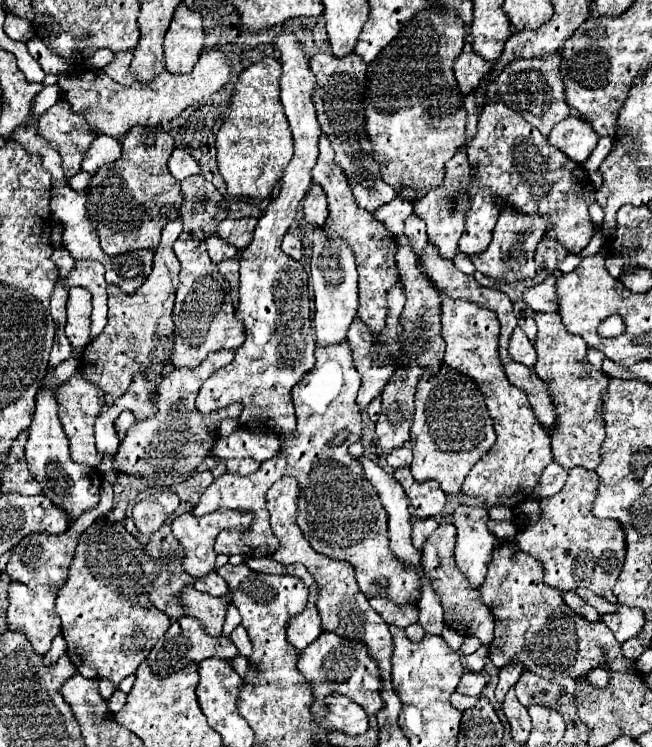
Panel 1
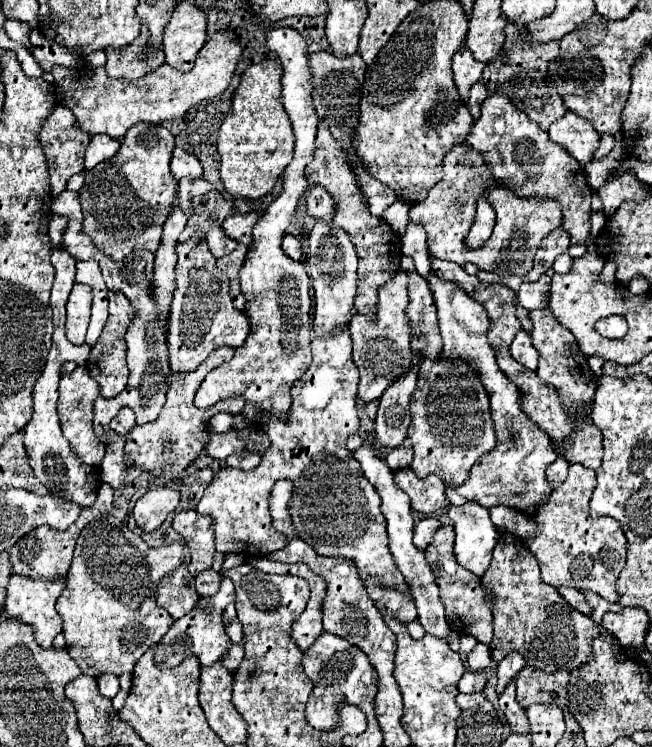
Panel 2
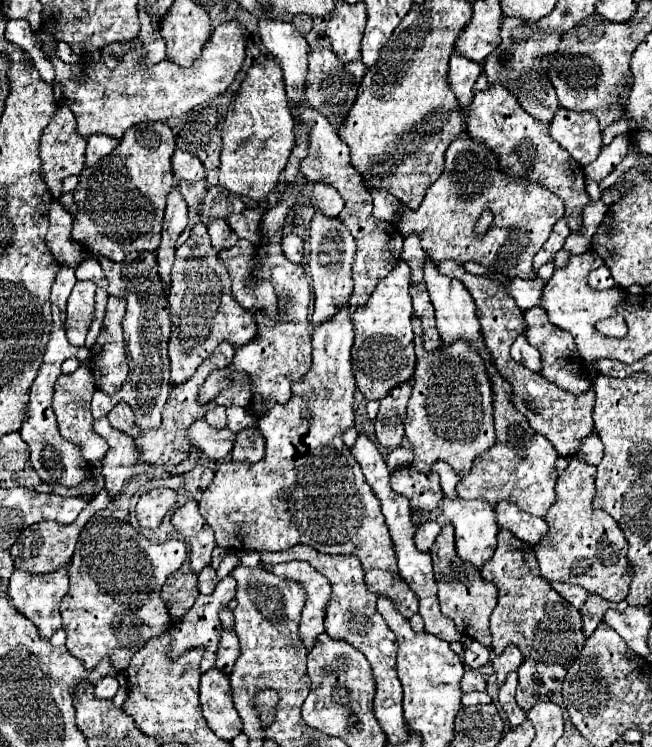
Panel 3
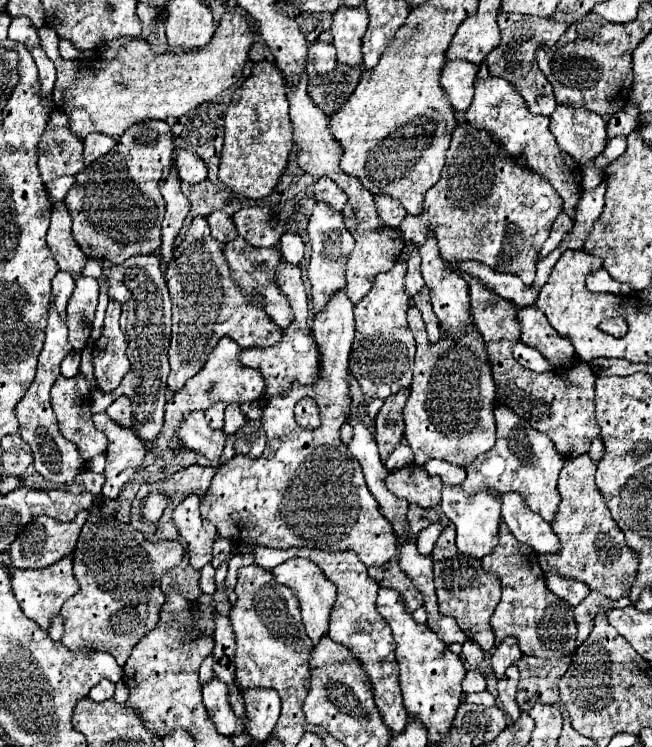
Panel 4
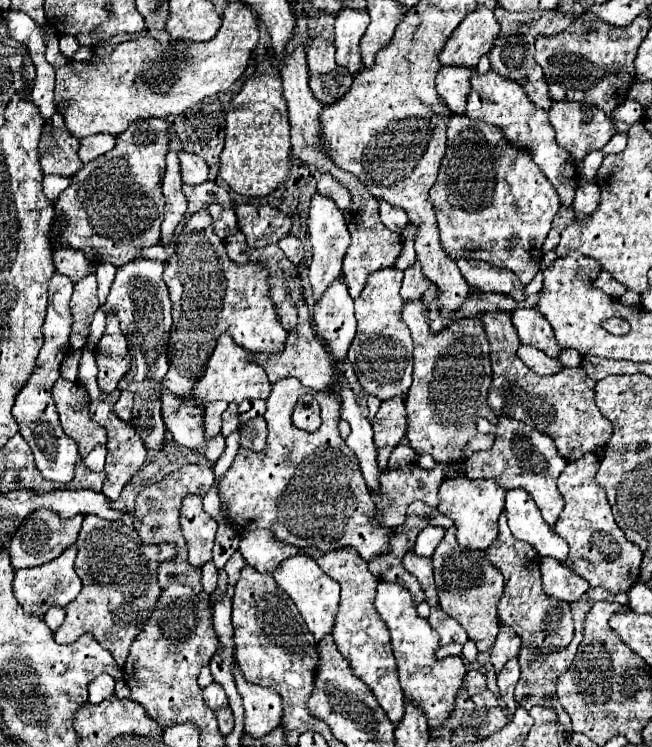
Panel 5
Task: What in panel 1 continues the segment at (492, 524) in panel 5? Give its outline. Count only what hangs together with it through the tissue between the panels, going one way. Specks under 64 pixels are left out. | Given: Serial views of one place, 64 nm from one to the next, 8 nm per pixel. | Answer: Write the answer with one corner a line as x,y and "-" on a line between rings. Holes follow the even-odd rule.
460,506
454,512
458,528
456,566
468,578
472,588
480,588
486,578
486,568
492,558
496,536
488,530
488,512
484,508

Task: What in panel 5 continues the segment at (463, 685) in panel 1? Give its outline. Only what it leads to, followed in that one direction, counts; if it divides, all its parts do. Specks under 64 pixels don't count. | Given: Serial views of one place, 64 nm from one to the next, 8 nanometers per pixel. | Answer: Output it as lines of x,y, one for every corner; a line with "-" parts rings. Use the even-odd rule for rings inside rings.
470,670
470,672
464,676
464,686
466,686
466,690
468,690
470,696
480,694
480,692
486,690
486,676
480,674
480,672
476,672
476,670

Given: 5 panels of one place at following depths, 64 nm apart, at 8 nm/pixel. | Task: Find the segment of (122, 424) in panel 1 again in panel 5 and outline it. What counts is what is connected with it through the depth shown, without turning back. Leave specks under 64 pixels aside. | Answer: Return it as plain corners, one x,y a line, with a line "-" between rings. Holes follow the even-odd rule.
124,390
118,398
118,402
112,406
112,412
116,412
116,416
124,422
130,422
130,412
132,412
132,394
128,390

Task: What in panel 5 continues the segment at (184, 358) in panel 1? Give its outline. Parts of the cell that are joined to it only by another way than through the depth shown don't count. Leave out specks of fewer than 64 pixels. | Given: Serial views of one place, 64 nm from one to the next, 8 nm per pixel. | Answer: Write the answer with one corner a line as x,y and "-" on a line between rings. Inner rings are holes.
206,210
192,214
178,234
176,250
164,268
164,282
174,304
174,324
168,340
170,370
164,378
164,388
172,394
190,396
192,384
204,372
208,356
222,332
228,332
236,344
252,352
276,354
284,348
288,332
280,326
276,306
268,294
268,268
256,264
236,266
228,258
222,240
214,234

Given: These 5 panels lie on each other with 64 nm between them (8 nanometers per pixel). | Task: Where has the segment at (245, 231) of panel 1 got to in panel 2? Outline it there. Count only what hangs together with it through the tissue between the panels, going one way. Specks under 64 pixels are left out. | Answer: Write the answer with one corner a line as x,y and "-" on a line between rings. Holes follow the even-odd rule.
250,212
250,214
238,214
238,216
230,216
222,222
222,230
228,238
238,240
246,246
252,244
252,228
258,222
258,214

